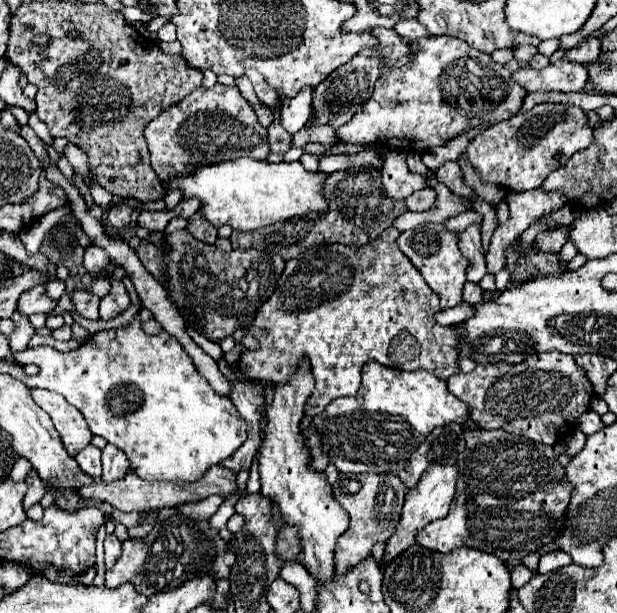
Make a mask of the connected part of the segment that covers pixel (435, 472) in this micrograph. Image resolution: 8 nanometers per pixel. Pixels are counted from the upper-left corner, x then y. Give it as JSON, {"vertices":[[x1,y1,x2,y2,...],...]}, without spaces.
{"vertices":[[432,464,428,468,428,474,424,474,424,478,420,480,420,484,412,490,406,492,406,500,400,512,400,520,398,526,394,530,394,534,390,536,390,540,386,542,386,550,384,550,384,558,382,558,382,566,392,562,398,554,402,554,404,550,408,550,410,546,416,544,416,534,430,522,444,518,448,514,450,502,454,498,456,492,456,466,442,466,442,464]]}

